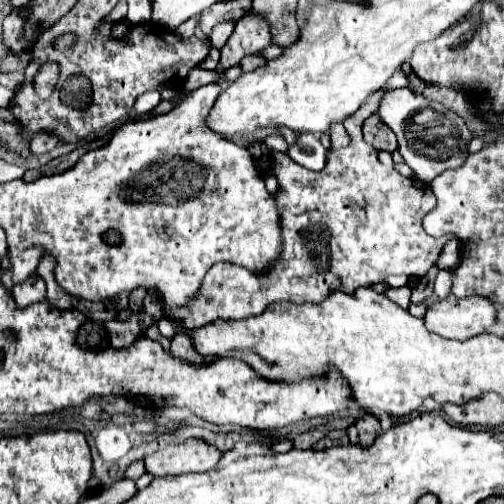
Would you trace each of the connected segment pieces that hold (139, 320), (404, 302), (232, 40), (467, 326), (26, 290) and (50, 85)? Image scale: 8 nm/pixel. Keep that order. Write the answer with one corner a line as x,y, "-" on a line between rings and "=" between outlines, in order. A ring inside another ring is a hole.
133,314
127,322
119,322
119,320
105,320
103,322
107,338
109,338
109,344
115,350
131,346
139,336
145,334
145,330
151,324
153,324
153,320
151,320
149,314
141,314
141,316
=
409,286
389,288
389,290
387,290
387,298
391,298
393,302
397,302
397,304
403,306
403,308
409,306
409,296
411,296
411,288
409,288
=
247,12
243,20
237,22
233,34
223,46
221,52
221,66
227,70
237,66
243,56
247,54
261,54
267,46
271,46
271,32
267,28
267,20
255,12
=
449,296
431,304
425,314
425,324
431,332
461,342
483,334
495,320
497,308
483,296
=
31,276
27,282
17,284
13,288
13,298
15,298
17,306
21,306
21,308
35,304
35,302
43,302
45,300
45,282
39,276
=
45,62
41,66
41,70
37,72
35,80
33,80
33,88
35,88
35,94
43,100
51,98
51,94
55,92
55,84
59,80
59,66
55,62

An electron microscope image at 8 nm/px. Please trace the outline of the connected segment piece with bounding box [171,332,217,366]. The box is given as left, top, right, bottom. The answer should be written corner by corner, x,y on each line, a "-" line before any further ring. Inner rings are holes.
183,332
183,334
175,334
175,338
171,340
171,354
179,360
185,360
189,364
211,364
211,360
217,360
217,356
199,356
199,352
195,352
195,346
191,342
191,338

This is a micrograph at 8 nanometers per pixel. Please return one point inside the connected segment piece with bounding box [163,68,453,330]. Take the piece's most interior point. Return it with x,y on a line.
356,222

